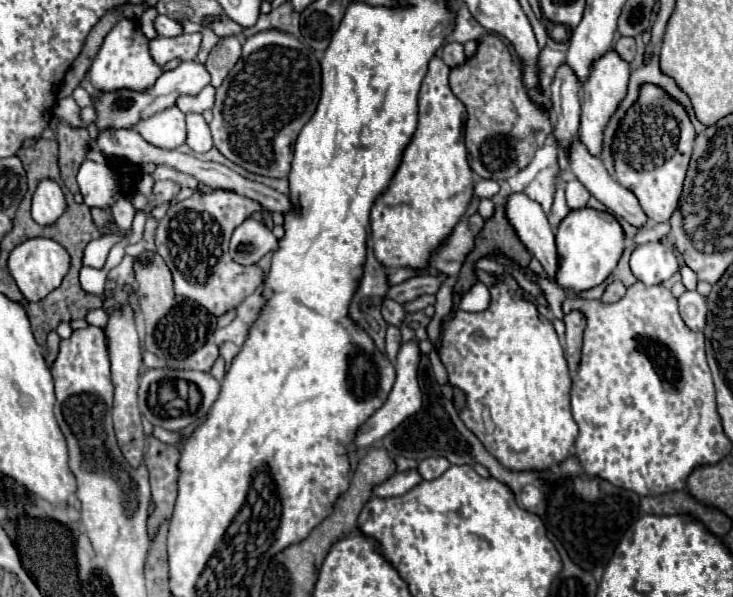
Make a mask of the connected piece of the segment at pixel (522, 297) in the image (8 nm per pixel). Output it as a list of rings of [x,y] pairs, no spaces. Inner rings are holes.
[[[492,274],[494,276],[494,284],[490,286],[490,306],[484,310],[484,312],[478,312],[478,314],[464,314],[462,310],[456,310],[452,318],[448,318],[444,324],[442,324],[442,344],[438,348],[438,356],[442,360],[442,364],[446,366],[448,370],[448,378],[450,378],[450,384],[460,388],[464,394],[466,394],[466,404],[464,408],[460,410],[460,418],[462,422],[466,424],[466,428],[484,444],[484,448],[506,468],[510,470],[542,470],[542,468],[550,468],[554,464],[560,464],[568,454],[570,454],[570,448],[578,436],[578,426],[572,418],[572,412],[570,412],[570,374],[568,374],[568,364],[566,364],[566,358],[564,358],[564,348],[558,340],[558,334],[552,326],[552,322],[548,318],[542,318],[534,306],[534,302],[530,302],[526,298],[526,290],[516,282],[516,278],[512,274]]]

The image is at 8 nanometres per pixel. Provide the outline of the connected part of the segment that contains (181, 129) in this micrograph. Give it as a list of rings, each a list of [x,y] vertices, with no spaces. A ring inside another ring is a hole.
[[[176,106],[140,122],[136,130],[142,138],[158,148],[174,150],[186,142],[186,116]]]

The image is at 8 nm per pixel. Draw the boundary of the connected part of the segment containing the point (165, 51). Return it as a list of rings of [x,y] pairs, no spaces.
[[[182,34],[178,38],[154,38],[150,40],[150,50],[154,62],[162,66],[172,58],[196,58],[200,42],[200,34]]]

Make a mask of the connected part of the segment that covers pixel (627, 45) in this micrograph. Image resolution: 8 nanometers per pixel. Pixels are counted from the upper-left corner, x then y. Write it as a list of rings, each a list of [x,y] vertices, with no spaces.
[[[620,36],[618,42],[614,44],[616,52],[626,60],[626,62],[632,62],[634,56],[636,56],[636,42],[634,38],[628,38],[628,36]]]

